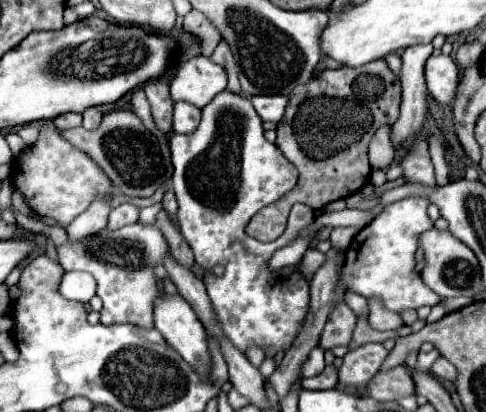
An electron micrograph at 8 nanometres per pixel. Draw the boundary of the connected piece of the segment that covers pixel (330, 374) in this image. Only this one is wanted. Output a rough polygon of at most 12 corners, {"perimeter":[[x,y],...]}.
{"perimeter":[[325,366],[319,376],[303,378],[305,390],[327,390],[339,380],[337,368]]}

